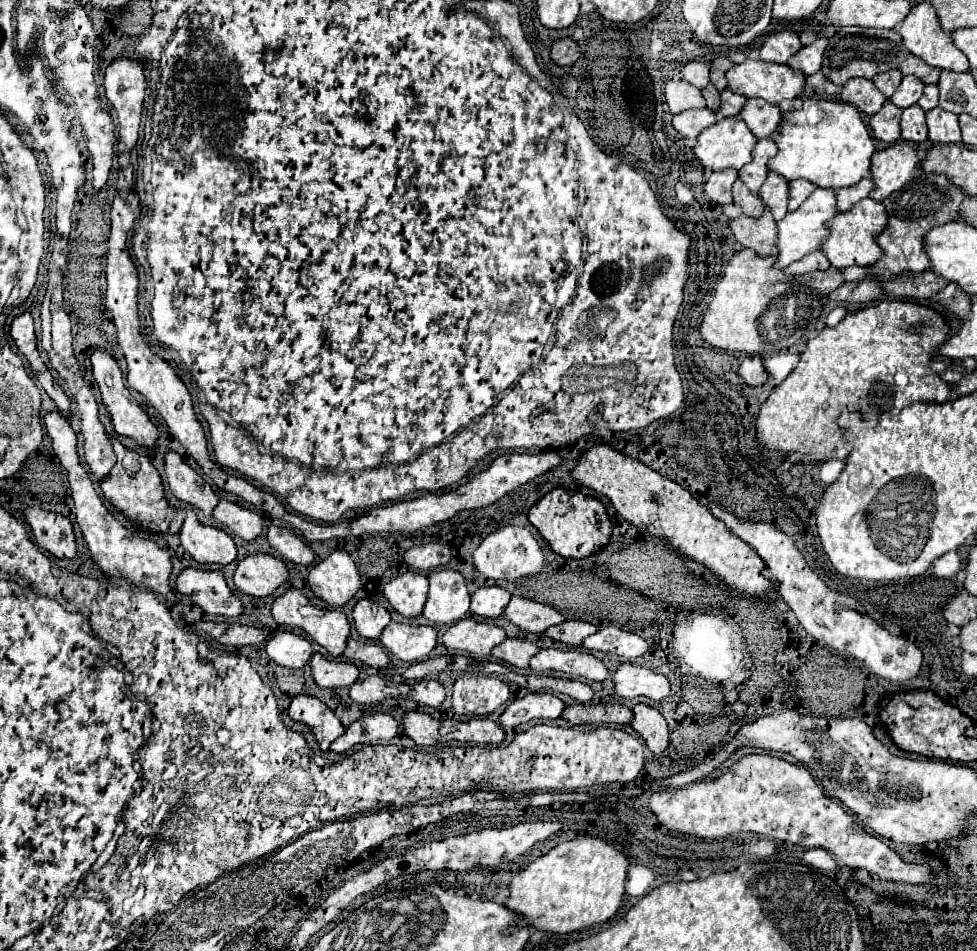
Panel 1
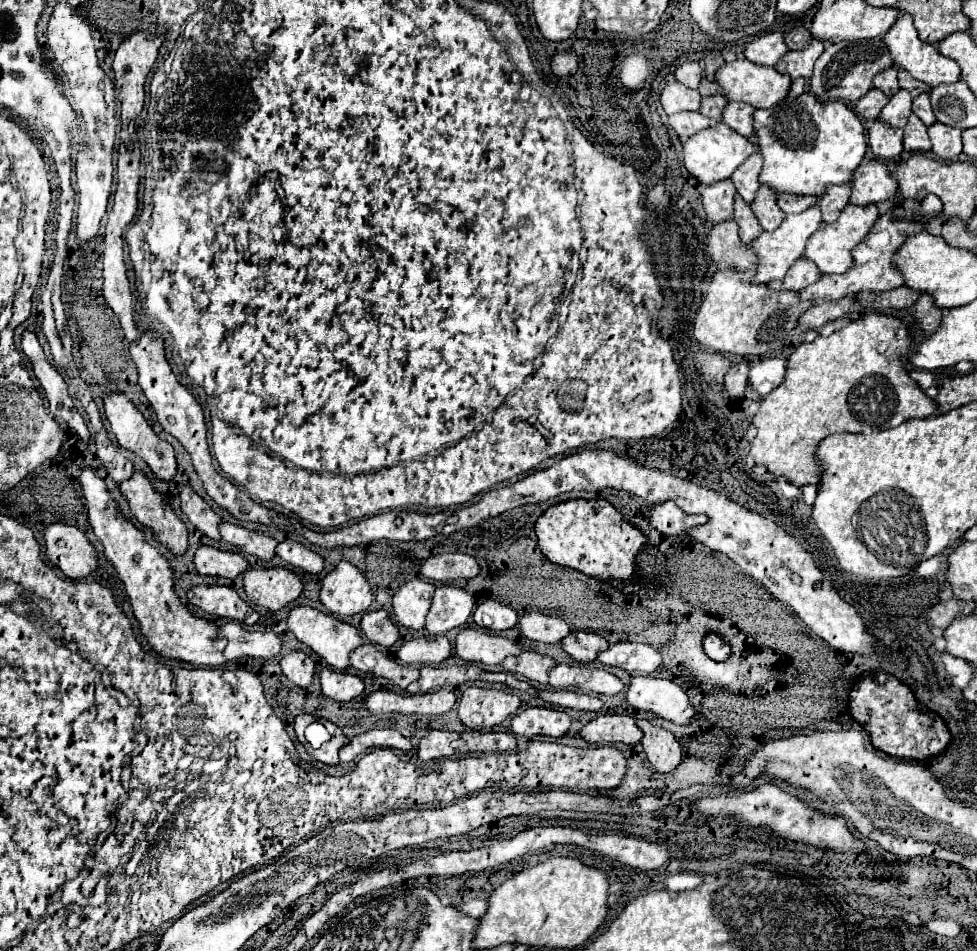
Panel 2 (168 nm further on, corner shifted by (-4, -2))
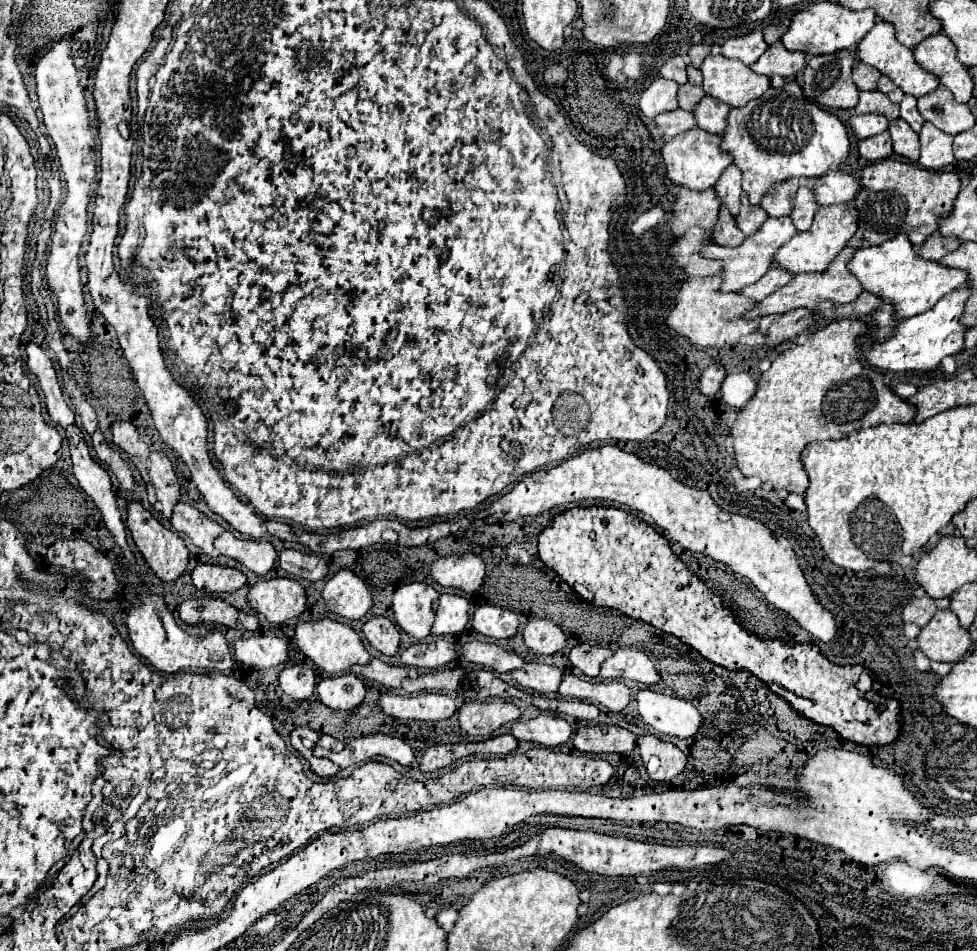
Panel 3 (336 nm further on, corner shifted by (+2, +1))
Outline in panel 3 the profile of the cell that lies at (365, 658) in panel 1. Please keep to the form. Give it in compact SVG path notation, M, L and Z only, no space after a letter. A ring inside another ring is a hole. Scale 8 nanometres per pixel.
M374 657L368 665L354 665L352 673L358 675L358 677L376 681L376 683L380 683L384 687L390 687L390 689L400 689L404 677L418 677L416 669L404 667L404 665L394 667L394 665L388 665L388 663L380 661L378 657Z

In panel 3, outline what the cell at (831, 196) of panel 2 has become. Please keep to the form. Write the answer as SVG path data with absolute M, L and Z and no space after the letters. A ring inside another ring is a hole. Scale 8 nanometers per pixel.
M804 185L798 189L796 193L796 205L794 205L794 211L792 211L792 219L794 219L794 225L798 227L798 231L806 231L812 221L814 221L814 215L816 211L820 209L818 201L816 201L816 195L814 195L814 189Z

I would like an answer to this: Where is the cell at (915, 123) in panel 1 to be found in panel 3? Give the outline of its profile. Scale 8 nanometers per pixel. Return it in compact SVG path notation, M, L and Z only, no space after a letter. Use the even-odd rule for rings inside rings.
M894 119L890 121L888 127L890 135L892 135L892 147L896 155L908 157L910 161L916 161L920 155L920 141L918 141L918 133L912 131L912 127L902 119Z

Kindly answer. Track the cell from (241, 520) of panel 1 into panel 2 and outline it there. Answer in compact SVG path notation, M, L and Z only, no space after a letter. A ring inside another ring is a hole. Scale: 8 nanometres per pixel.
M222 522L220 524L220 536L222 540L226 540L228 544L240 548L246 554L252 554L260 560L272 560L274 558L274 550L278 546L278 542L268 536L268 534L260 534L260 532L250 532L242 526L230 524L230 522Z

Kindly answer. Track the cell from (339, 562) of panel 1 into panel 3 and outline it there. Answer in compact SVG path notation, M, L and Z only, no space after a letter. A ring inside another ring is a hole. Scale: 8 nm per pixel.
M340 569L326 581L322 599L332 613L338 613L346 619L360 619L372 607L372 595L368 587L350 569Z

